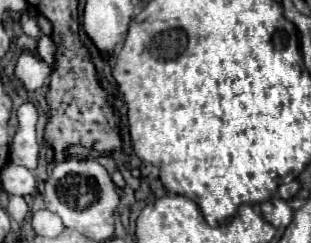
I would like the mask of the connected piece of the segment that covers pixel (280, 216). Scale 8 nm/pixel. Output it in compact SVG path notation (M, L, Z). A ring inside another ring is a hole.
M272 197L270 201L262 203L260 211L262 211L262 217L274 227L286 227L292 221L292 207L280 197Z

